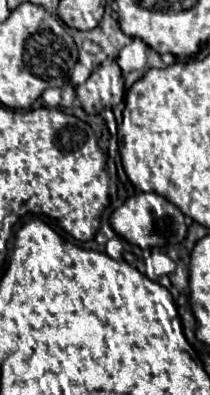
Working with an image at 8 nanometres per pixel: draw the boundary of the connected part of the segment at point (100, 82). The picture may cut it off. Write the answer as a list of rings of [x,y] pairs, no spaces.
[[[109,61],[100,65],[84,85],[76,87],[76,97],[88,115],[98,115],[102,109],[123,103],[125,86],[117,62]]]

